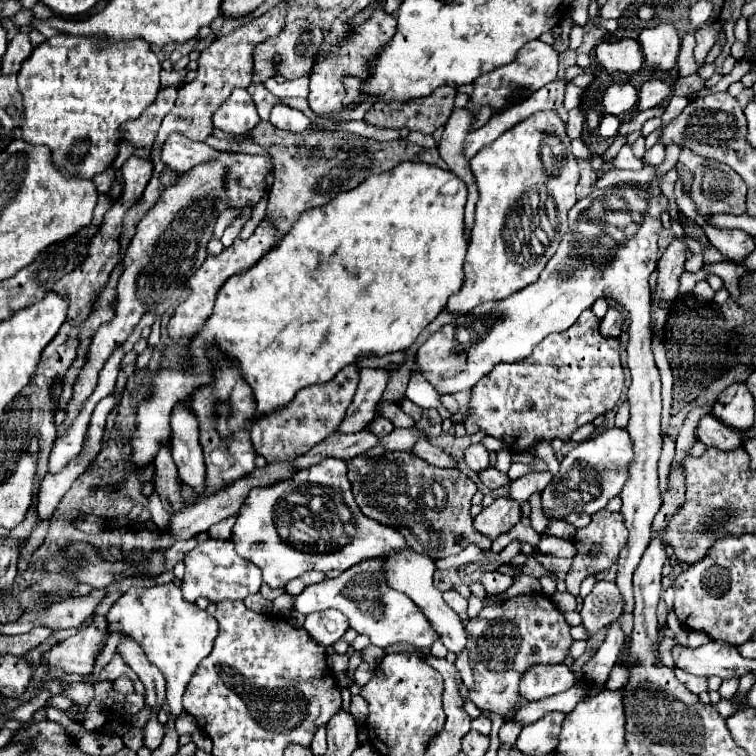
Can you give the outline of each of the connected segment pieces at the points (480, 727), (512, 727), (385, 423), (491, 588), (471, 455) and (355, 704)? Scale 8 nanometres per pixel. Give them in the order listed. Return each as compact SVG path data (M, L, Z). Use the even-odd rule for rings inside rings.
M481 715L481 717L477 717L477 719L471 721L471 729L479 731L481 735L489 735L491 733L491 719L485 717L485 715Z
M511 717L511 719L505 721L505 725L501 727L501 731L499 731L499 739L501 739L501 743L509 743L509 745L513 745L519 733L521 733L521 727L517 727L517 723L515 723L513 717Z
M375 419L375 421L371 421L369 423L369 429L371 429L371 433L375 433L377 437L385 437L385 435L389 435L395 427L393 427L393 423L389 421L389 419Z
M489 571L489 573L483 573L483 577L479 579L481 585L485 587L487 595L499 595L503 593L507 587L511 587L513 583L513 577L511 575L501 575L497 571Z
M481 443L469 445L467 451L465 451L465 463L467 463L467 467L471 471L479 473L479 471L483 471L483 469L489 467L489 451Z
M353 695L351 715L355 717L357 723L365 723L365 717L367 717L367 701L361 695Z

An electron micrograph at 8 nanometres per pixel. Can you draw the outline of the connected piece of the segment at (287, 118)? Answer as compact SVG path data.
M277 103L277 105L271 109L269 121L271 121L277 129L289 131L289 133L301 133L301 131L305 131L305 129L309 127L309 123L311 123L311 119L309 119L303 111L293 109L293 107L285 105L285 103Z

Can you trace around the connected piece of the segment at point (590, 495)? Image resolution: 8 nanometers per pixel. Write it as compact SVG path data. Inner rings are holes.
M609 429L593 439L575 445L561 461L559 473L543 489L543 515L547 519L565 519L571 513L597 513L609 499L619 495L627 479L627 465L633 459L633 443L625 429ZM609 445L617 445L617 451L609 451Z

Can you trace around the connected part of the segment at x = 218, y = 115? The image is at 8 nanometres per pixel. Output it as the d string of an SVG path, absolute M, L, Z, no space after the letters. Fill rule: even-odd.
M235 89L231 97L215 111L213 125L223 131L231 131L235 135L245 135L259 123L259 115L255 103L247 89Z

